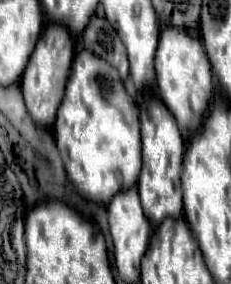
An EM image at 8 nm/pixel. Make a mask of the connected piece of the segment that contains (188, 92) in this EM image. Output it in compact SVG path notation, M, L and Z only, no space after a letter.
M172 24L162 26L154 66L160 100L168 106L168 110L172 110L182 130L196 130L196 126L200 126L200 118L204 118L204 110L208 110L208 102L214 96L212 66L208 62L200 36L188 28L176 28Z

